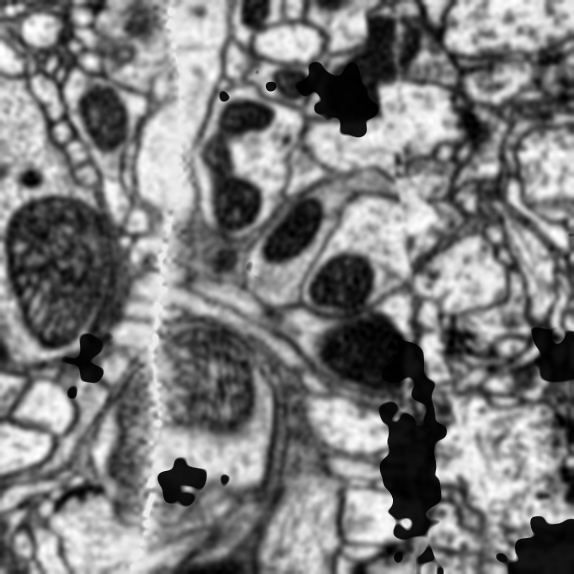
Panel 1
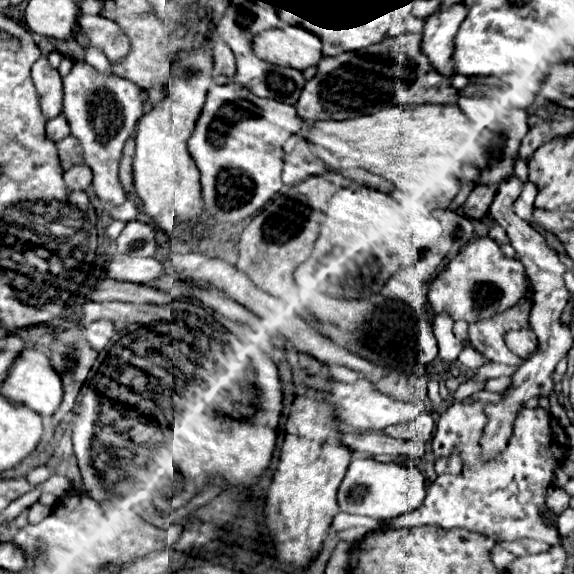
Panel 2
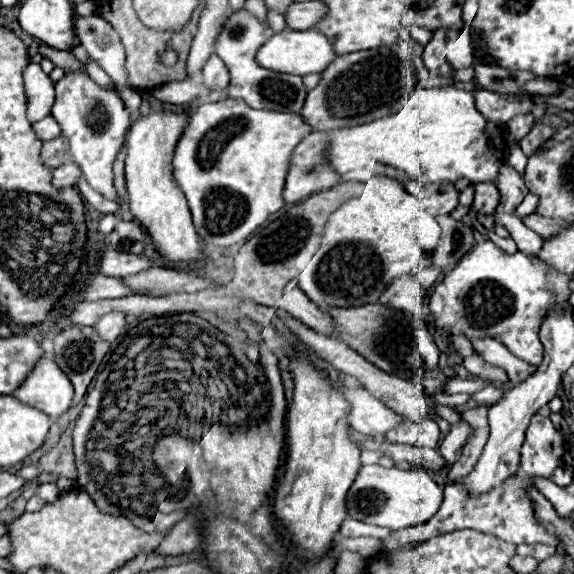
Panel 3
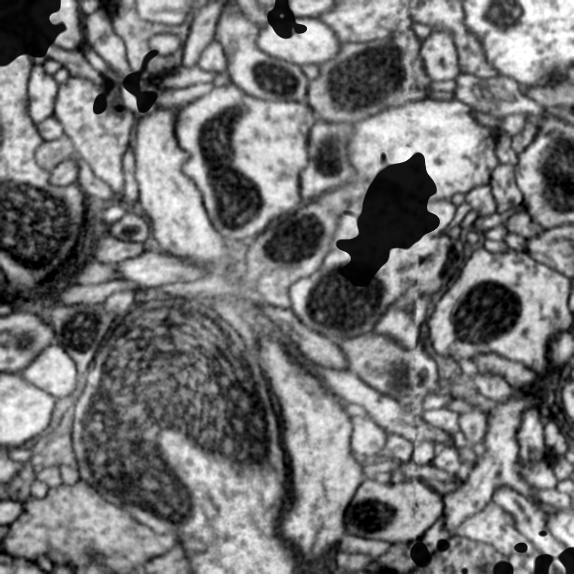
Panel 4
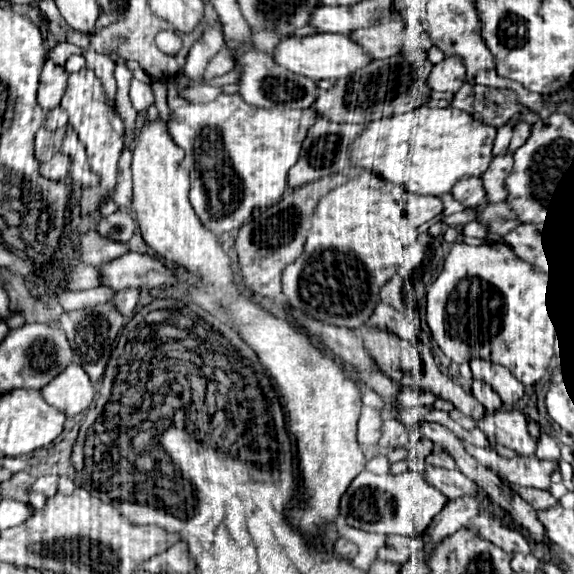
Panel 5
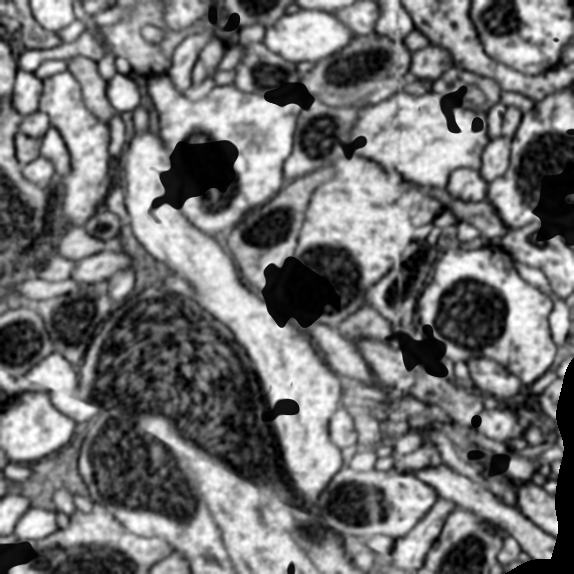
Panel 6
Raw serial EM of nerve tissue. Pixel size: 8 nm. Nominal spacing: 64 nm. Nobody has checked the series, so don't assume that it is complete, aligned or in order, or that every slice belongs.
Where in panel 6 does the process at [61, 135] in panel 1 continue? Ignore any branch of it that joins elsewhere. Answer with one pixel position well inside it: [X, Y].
[36, 125]

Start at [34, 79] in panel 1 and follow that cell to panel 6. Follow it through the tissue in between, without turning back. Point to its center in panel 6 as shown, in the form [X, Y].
[28, 87]

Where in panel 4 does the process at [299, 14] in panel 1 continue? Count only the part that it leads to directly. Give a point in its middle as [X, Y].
[307, 2]

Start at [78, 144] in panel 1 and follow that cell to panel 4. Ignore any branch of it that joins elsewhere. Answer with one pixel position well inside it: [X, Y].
[49, 156]

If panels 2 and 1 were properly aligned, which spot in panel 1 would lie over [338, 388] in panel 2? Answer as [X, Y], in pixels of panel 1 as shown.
[324, 411]

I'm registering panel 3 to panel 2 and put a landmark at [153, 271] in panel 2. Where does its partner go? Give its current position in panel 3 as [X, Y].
[152, 267]

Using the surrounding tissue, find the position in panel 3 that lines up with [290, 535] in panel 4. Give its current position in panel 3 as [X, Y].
[288, 514]

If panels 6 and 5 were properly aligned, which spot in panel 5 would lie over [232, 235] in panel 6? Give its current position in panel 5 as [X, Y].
[239, 237]

